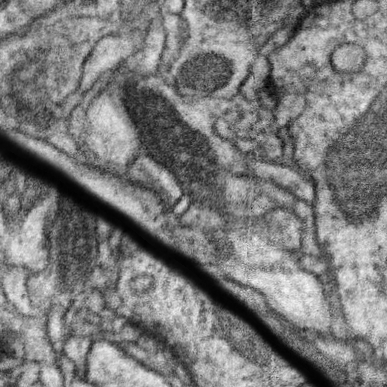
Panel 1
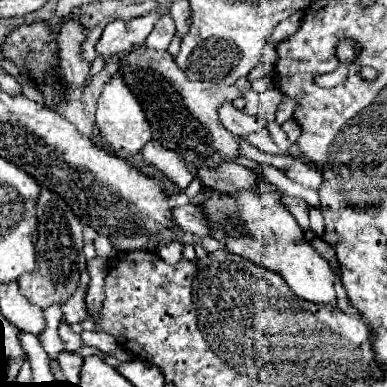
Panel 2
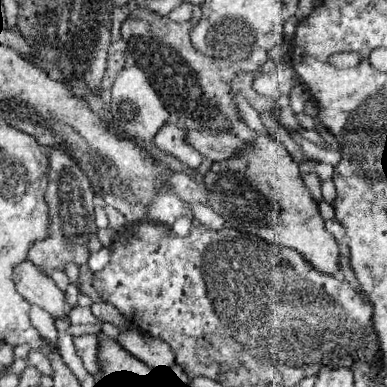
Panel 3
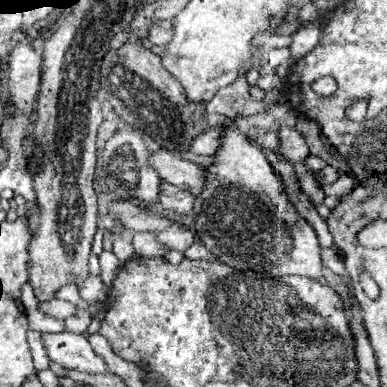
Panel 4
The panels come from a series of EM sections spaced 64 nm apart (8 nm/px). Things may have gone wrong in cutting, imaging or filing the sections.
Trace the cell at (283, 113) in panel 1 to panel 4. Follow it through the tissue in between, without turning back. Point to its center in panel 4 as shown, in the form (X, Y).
(294, 148)

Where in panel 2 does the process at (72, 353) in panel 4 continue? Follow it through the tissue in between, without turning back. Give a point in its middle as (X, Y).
(14, 306)

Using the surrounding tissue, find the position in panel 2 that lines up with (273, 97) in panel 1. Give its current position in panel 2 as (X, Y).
(279, 88)

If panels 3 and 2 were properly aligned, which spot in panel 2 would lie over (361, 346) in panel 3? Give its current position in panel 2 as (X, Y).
(348, 365)

